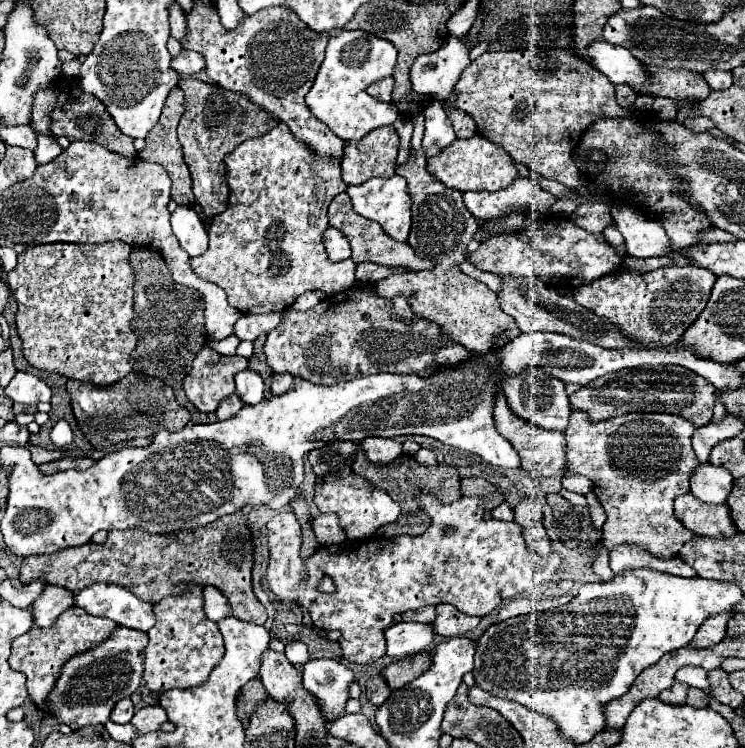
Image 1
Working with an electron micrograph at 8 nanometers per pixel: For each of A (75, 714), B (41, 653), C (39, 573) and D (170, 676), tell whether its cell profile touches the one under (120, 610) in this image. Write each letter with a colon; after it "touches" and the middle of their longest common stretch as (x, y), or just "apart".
A: touches (132, 628)
B: touches (96, 615)
C: touches (117, 585)
D: touches (154, 617)

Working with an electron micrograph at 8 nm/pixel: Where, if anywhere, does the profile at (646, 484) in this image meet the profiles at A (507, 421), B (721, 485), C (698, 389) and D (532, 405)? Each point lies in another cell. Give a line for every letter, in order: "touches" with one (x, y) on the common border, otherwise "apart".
A: touches (565, 452)
B: touches (689, 477)
C: touches (634, 412)
D: touches (568, 421)

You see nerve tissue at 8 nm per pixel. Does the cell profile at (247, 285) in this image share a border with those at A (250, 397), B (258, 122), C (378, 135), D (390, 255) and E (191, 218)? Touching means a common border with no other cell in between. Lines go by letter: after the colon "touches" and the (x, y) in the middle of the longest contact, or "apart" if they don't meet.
A: apart
B: touches (224, 168)
C: touches (341, 174)
D: touches (330, 204)
E: touches (206, 248)

